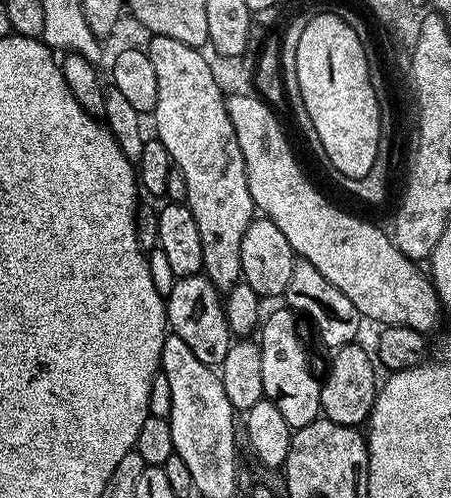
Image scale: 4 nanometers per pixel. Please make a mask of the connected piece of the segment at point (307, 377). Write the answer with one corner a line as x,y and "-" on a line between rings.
288,308
273,310
264,315
259,327
259,345
263,356
263,392
279,408
287,424
295,431
322,417
321,382
309,371
309,358
297,331
298,315

